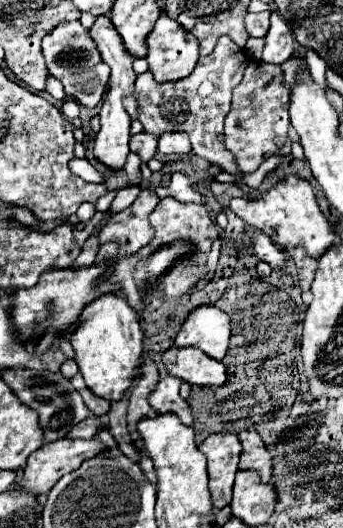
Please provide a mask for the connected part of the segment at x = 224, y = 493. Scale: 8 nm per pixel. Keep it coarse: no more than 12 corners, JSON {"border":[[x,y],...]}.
{"border":[[211,434],[199,446],[207,456],[213,508],[231,502],[239,464],[237,434]]}

